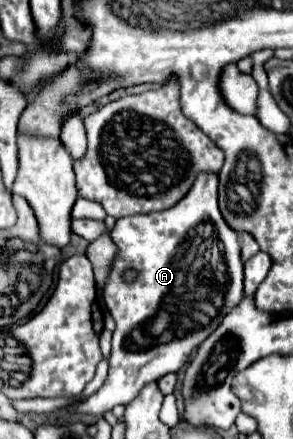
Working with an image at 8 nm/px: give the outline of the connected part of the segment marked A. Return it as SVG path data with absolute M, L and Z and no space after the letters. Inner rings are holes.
M199 174L189 194L169 210L129 216L115 222L111 232L119 246L119 256L105 284L105 304L117 324L113 332L113 350L109 360L109 376L103 388L69 410L103 416L117 404L129 404L139 390L169 372L177 372L191 352L221 324L225 314L243 298L243 262L239 234L223 220L217 204L217 174ZM125 270L135 270L135 282L121 282Z

